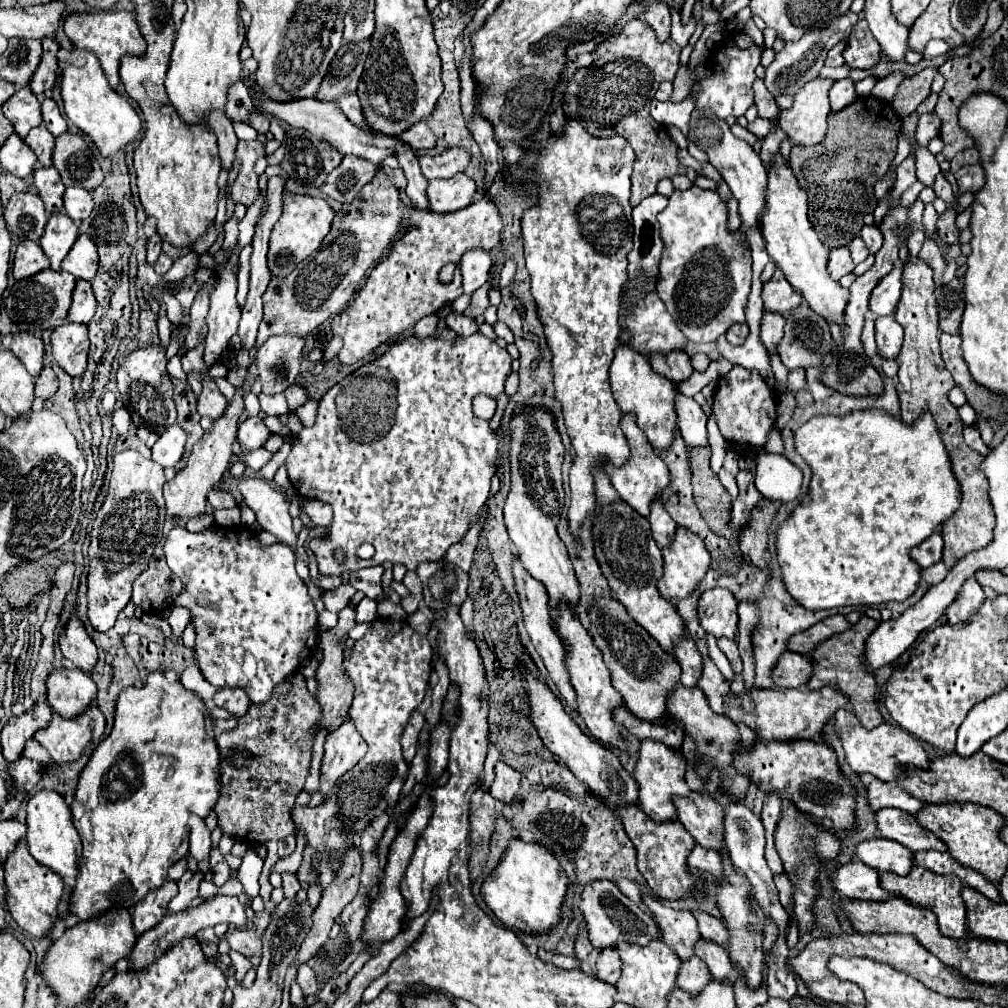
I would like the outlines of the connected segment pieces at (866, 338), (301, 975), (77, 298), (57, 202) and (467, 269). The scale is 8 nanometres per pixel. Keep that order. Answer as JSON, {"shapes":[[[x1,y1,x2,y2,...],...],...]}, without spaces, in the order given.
{"shapes":[[[867,318,865,320,862,333,861,333,861,340,864,347,864,352,868,357,874,358,879,357,876,351,876,342,875,342,875,333,874,333,874,320]],[[304,963,298,967,298,975,296,975,296,981,304,993,304,997,308,995,316,995,318,993,318,985,316,985,316,975,314,971]],[[78,279,74,295,72,295,72,305,70,305,66,319,72,323,84,323,86,325,94,317,94,311,96,311,96,299,92,293,92,287,88,281]],[[38,167,34,171,34,187,46,205,46,213,58,213,62,209,64,183,54,167]],[[468,251,462,257,460,271,462,271,462,289,466,295,472,295,480,289,490,277,490,255,484,251]]]}

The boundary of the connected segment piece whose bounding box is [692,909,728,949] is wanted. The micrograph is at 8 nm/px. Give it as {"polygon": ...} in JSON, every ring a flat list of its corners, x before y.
{"polygon":[[698,909,692,911,692,915,698,921,698,931,700,931,702,937,706,937,710,941,716,941,724,949,728,949,728,941,726,941,728,931,724,929,724,923,720,919,716,919,716,917,712,917,712,915,704,913,704,911,698,911]]}

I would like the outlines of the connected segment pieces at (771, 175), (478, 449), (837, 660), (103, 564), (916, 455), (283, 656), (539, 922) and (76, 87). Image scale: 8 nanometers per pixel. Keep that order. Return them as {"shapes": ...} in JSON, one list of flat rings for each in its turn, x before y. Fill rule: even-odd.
{"shapes":[[[776,153,768,167,768,187,766,187,766,205,760,215,760,233,766,243,766,251,786,275,786,279,794,285,794,289,800,291,800,295,808,301,808,305,822,315,826,321,838,323,842,321,844,305,848,301,848,289,842,289,838,281,832,281,826,271,828,263,828,249,818,239,816,231,812,229,808,221,808,201,806,193,800,189,788,161],[806,245,808,247,806,251]],[[444,329,440,333,440,337,430,335,428,339,420,341,414,335,406,337,400,343,394,343,380,359,370,361,366,365,362,365,358,371,350,373,346,379,342,379,338,385,334,385,320,401,318,401,318,413,316,413,316,423,312,427,304,427,294,443,292,443,292,451,286,459,286,467,288,467,288,475,292,485,298,489,298,493,302,497,308,499,320,499,324,503,330,503,334,507,334,521,330,527,330,537,328,541,310,541,310,549,314,551,316,559,318,559,318,567,320,573,324,575,340,575,344,569,348,571,358,571,364,567,374,567,374,565,382,565,384,561,392,561,392,563,402,563,408,567,408,571,414,571,416,565,424,563,424,561,440,561,444,559,446,551,450,545,462,541,462,537,466,535,470,523,476,519,478,511,482,509,482,505,486,503,488,495,490,495,490,479,496,473,498,467,498,435,490,429,490,423,476,417,472,413,472,399,480,393,490,395,490,397,498,397,500,393,504,393,504,381,510,375,510,363,512,357,508,355,506,349,500,349,494,341,486,339,482,333,474,333,470,337,458,337,452,329],[362,543,370,543,376,553,372,559,364,561,356,557,356,549],[336,549,344,551,344,563,336,561]],[[860,617,858,623,854,623,850,629,846,629,844,633,836,633,836,637,830,637,822,643,816,645,816,649,812,651,810,659,814,663,814,671,806,683,806,687,810,691,818,691,822,689,826,683,836,685,850,701,850,709,852,713,858,717,860,725,866,729,872,729,876,725,880,725,884,719,876,707,874,701,874,691,876,691,876,679,872,673,868,673,866,665,864,665,864,643,870,637,870,633,878,627,878,621,870,619,870,617]],[[134,449,114,453,112,463,114,469,112,469,108,493,92,523,90,549,88,549,88,567,90,567,88,569,88,621,96,631,108,631,116,623,118,611,122,611,130,601,132,583,148,567,148,561,152,557,156,543,162,537,162,527,164,527,164,497,162,497,162,485,166,483,164,469]],[[878,409,844,417,812,417,796,429,794,449,810,465,812,481,796,513,776,529,782,583,792,599,810,611,908,599,920,581,920,567,912,561,910,549,930,537,960,505,960,487,948,469,948,453,932,415,926,413,912,425,904,425]],[[212,525,198,533,190,533,186,527,174,527,166,537,164,553,168,567,184,583,182,593,172,599,172,605,190,611,190,621,196,631,194,651,204,679,220,689,240,687,252,703,268,701,272,689,284,681,288,673,296,671,300,661,312,655,312,647,318,643,318,613,304,581,294,569,294,549,282,541,266,547,258,541,256,531,246,525]],[[512,839,496,869,482,881,480,895,506,927,524,933,544,933,560,921,560,905,566,889,568,877,550,849,522,839]],[[72,47,68,59,64,61,64,67,62,67,60,93,62,93,66,117,96,143,96,147,102,155,108,157,108,155,124,149,126,143,140,137,142,121,140,121,138,113,120,93,116,93,108,85,108,79,104,77,100,61,92,51]]]}

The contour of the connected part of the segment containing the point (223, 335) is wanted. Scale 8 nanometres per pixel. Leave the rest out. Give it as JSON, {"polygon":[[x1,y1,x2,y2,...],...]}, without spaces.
{"polygon":[[234,255,218,275,218,285,210,295,210,313,206,317,208,335,204,341,204,361,216,365,222,361,230,337,238,329,240,307,236,303,236,265,238,255]]}

